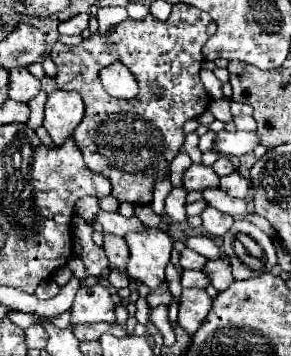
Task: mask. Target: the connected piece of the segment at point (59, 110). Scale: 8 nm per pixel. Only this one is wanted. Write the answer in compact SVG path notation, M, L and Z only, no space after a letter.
M54 90L48 94L44 128L48 130L56 146L60 146L66 138L72 136L82 116L84 116L84 102L80 94L64 92L64 90Z

